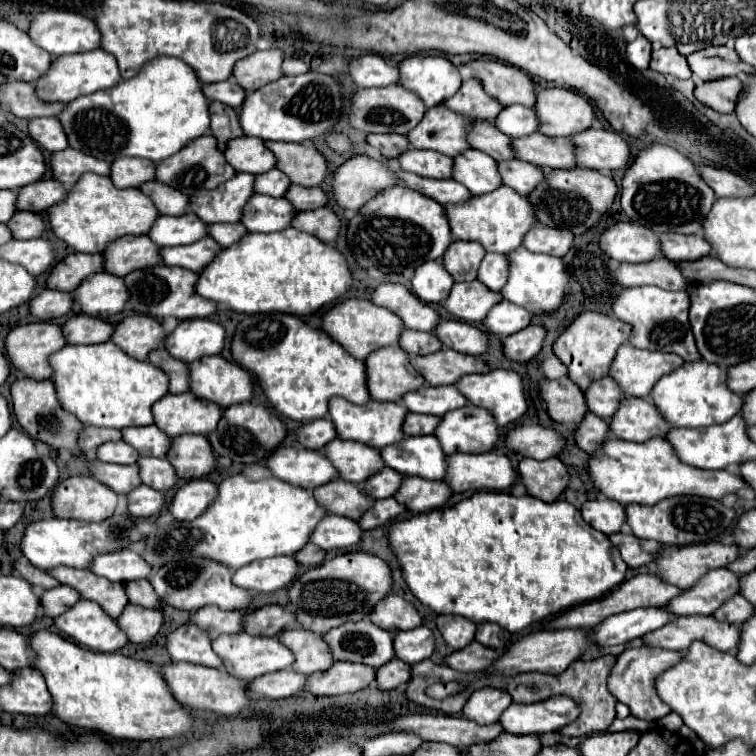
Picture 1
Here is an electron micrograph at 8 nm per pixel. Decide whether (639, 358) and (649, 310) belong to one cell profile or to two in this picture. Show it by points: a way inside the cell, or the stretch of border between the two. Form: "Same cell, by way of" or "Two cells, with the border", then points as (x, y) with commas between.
Two cells, with the border (629, 342), (634, 347), (647, 349), (648, 351), (675, 353), (685, 362)

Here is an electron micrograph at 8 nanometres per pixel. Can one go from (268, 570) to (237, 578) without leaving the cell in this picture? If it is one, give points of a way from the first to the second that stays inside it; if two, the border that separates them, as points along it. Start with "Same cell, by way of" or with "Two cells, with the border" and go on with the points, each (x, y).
Same cell, by way of (253, 573)

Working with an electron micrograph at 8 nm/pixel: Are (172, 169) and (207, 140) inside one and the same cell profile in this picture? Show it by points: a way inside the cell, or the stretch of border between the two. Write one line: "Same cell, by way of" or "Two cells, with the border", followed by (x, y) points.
Same cell, by way of (192, 159)

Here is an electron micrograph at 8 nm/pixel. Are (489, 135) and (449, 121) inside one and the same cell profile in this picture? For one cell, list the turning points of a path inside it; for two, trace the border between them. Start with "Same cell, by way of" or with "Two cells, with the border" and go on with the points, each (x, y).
Two cells, with the border (471, 148), (471, 144), (469, 144), (467, 140), (467, 134), (470, 132), (471, 124), (475, 122), (475, 119)

